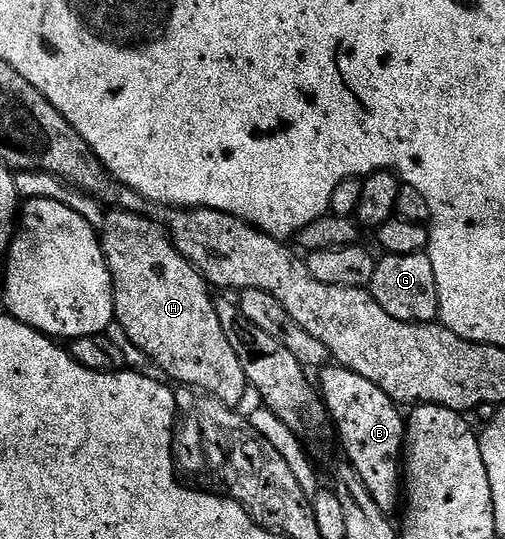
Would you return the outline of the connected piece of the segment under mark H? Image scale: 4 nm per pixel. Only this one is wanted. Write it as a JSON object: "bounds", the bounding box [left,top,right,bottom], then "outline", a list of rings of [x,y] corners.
{"bounds":[102,207,250,406],"outline":[[[119,207],[113,209],[102,230],[102,244],[112,276],[115,320],[118,325],[120,321],[127,340],[138,346],[149,362],[165,373],[165,378],[173,377],[181,386],[208,393],[222,405],[239,406],[239,401],[250,393],[250,386],[218,319],[208,282],[178,252],[159,220],[142,213],[127,213]]]}

